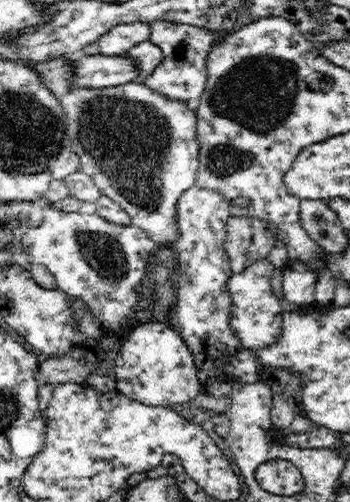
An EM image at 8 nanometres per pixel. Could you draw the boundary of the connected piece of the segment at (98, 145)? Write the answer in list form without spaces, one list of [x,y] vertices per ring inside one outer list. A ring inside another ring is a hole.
[[[47,54],[45,58],[21,62],[29,64],[41,84],[61,103],[69,140],[79,157],[79,170],[95,181],[103,195],[118,202],[130,214],[132,224],[145,230],[159,246],[171,246],[179,241],[178,206],[184,192],[196,186],[199,170],[194,111],[186,103],[167,101],[143,82],[104,88],[81,86],[76,82],[79,67],[73,55]]]

